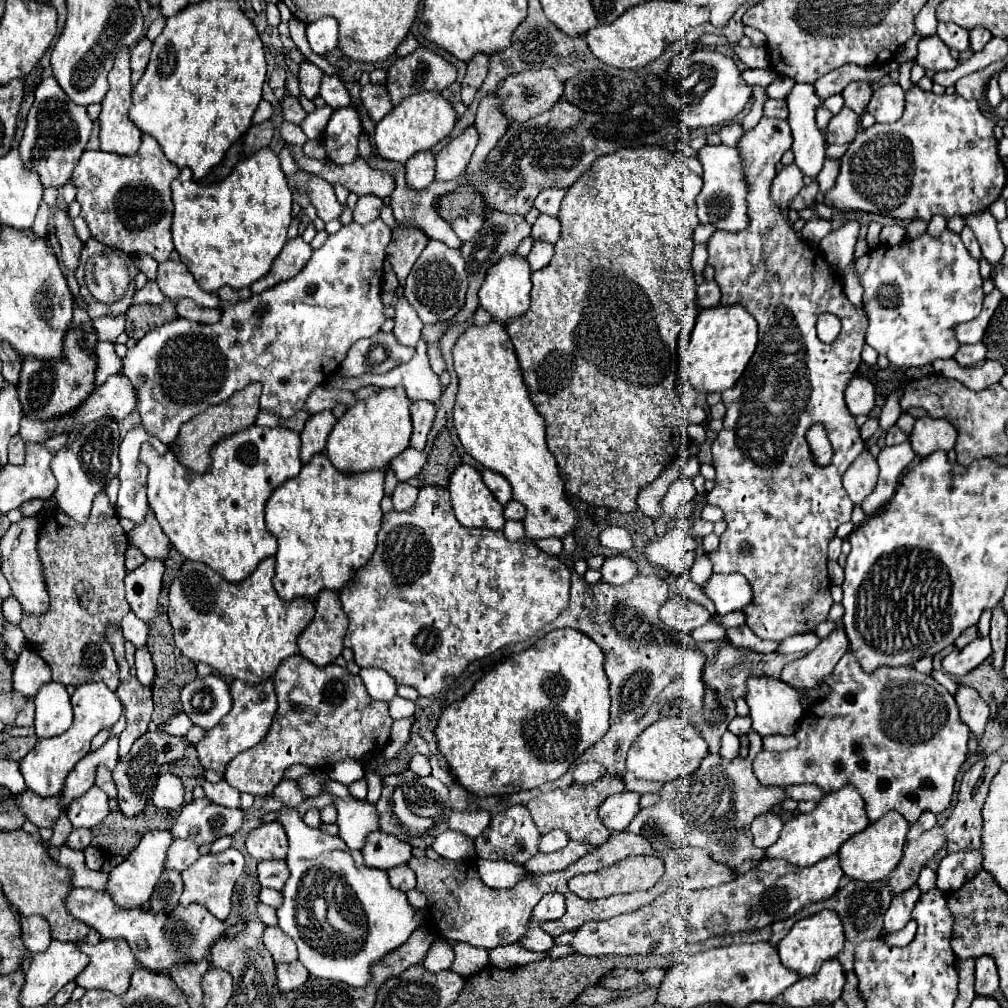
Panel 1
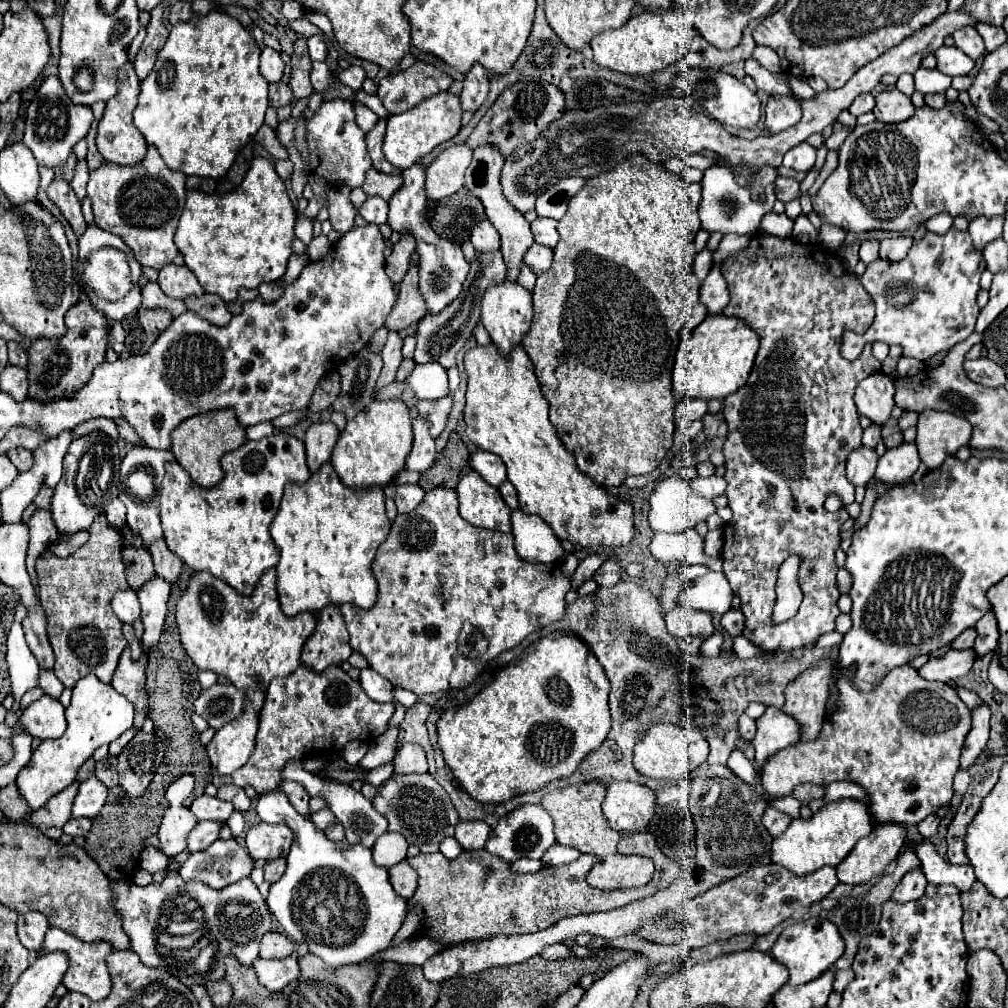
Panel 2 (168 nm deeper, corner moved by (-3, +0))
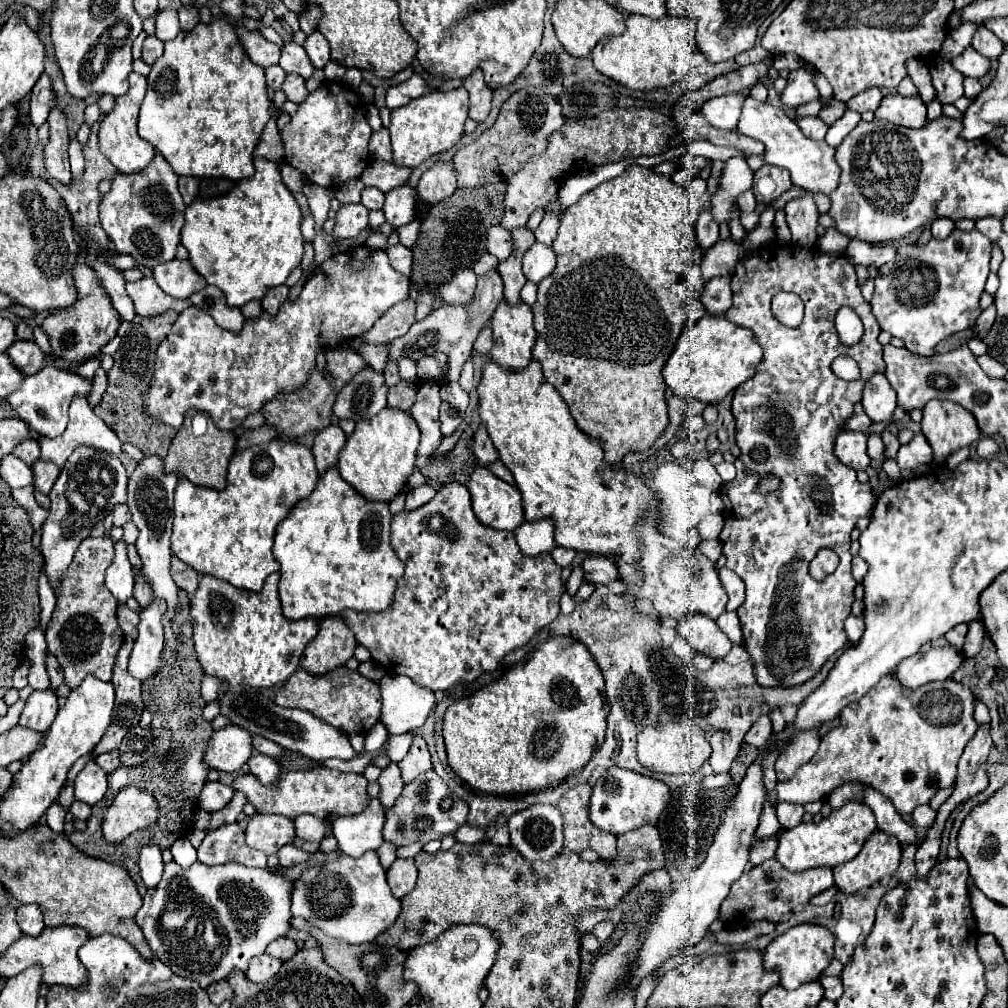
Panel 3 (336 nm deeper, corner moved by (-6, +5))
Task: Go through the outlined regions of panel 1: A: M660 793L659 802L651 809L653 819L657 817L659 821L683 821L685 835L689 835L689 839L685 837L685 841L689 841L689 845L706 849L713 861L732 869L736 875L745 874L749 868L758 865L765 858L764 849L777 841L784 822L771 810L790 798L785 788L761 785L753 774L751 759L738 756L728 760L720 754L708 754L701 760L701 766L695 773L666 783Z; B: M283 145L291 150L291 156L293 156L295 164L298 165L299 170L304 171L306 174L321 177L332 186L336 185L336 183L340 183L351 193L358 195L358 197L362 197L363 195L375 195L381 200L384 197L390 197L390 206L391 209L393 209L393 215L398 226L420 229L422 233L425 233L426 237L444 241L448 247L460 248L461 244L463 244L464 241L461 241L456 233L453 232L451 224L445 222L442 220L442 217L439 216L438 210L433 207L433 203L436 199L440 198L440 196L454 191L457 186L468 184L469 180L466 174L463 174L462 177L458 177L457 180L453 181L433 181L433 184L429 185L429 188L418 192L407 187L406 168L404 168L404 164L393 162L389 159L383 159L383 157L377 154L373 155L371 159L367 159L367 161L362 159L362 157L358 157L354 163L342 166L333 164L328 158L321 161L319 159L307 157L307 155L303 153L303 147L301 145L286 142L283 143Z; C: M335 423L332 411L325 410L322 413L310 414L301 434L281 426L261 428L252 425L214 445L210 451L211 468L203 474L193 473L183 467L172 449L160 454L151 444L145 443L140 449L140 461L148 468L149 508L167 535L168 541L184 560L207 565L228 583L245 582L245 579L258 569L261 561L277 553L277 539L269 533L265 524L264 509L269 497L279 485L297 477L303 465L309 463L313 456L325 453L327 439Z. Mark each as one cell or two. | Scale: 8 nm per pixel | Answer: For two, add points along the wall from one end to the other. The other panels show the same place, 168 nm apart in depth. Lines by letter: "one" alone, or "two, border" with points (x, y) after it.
A: two, border (770, 811), (768, 810), (760, 814), (751, 823), (749, 828), (752, 842), (763, 849)
B: two, border (365, 162), (375, 168), (384, 170), (392, 178), (395, 185), (390, 196)
C: two, border (300, 434), (299, 458), (304, 463)

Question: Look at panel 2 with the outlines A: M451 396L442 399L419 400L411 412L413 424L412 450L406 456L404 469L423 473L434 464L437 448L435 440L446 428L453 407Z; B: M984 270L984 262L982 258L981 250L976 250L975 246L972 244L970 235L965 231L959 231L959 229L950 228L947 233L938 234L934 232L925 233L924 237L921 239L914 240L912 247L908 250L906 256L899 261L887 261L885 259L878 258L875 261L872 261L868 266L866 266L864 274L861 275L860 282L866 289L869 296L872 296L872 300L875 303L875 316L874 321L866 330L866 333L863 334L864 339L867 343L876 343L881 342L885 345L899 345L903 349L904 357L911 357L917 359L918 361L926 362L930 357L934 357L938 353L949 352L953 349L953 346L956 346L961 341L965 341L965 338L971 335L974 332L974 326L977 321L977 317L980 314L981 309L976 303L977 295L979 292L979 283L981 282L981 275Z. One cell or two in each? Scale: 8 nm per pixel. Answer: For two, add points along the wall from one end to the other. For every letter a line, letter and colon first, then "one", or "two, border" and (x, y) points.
A: two, border (414, 411), (418, 417), (421, 417), (426, 422), (428, 433), (435, 439)
B: one

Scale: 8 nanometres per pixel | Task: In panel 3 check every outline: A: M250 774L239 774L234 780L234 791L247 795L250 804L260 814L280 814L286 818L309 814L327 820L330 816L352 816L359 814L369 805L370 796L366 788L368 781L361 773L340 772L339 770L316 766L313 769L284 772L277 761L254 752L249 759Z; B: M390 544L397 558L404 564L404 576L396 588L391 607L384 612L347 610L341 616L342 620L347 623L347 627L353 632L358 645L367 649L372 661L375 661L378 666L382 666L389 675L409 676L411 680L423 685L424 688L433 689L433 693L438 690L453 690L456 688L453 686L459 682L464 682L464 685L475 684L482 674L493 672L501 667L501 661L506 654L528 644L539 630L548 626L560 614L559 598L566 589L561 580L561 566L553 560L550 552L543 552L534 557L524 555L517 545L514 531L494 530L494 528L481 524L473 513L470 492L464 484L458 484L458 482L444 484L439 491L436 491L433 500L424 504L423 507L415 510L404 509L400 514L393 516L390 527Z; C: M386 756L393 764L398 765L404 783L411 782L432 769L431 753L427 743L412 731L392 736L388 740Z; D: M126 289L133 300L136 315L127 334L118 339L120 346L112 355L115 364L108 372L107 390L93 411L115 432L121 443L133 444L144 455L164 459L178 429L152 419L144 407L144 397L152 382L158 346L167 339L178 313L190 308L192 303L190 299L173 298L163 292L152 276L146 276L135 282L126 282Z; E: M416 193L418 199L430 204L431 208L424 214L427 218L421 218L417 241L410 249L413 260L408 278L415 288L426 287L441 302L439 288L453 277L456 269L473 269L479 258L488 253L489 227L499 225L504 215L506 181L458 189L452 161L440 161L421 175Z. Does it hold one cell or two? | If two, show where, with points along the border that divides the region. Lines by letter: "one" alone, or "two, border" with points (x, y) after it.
A: two, border (282, 771), (271, 786), (265, 786), (255, 775), (250, 774)
B: one
C: two, border (414, 735), (408, 750), (397, 764)
D: two, border (177, 313), (169, 308), (158, 315), (150, 317), (136, 315)
E: two, border (458, 189), (445, 199), (431, 205)

